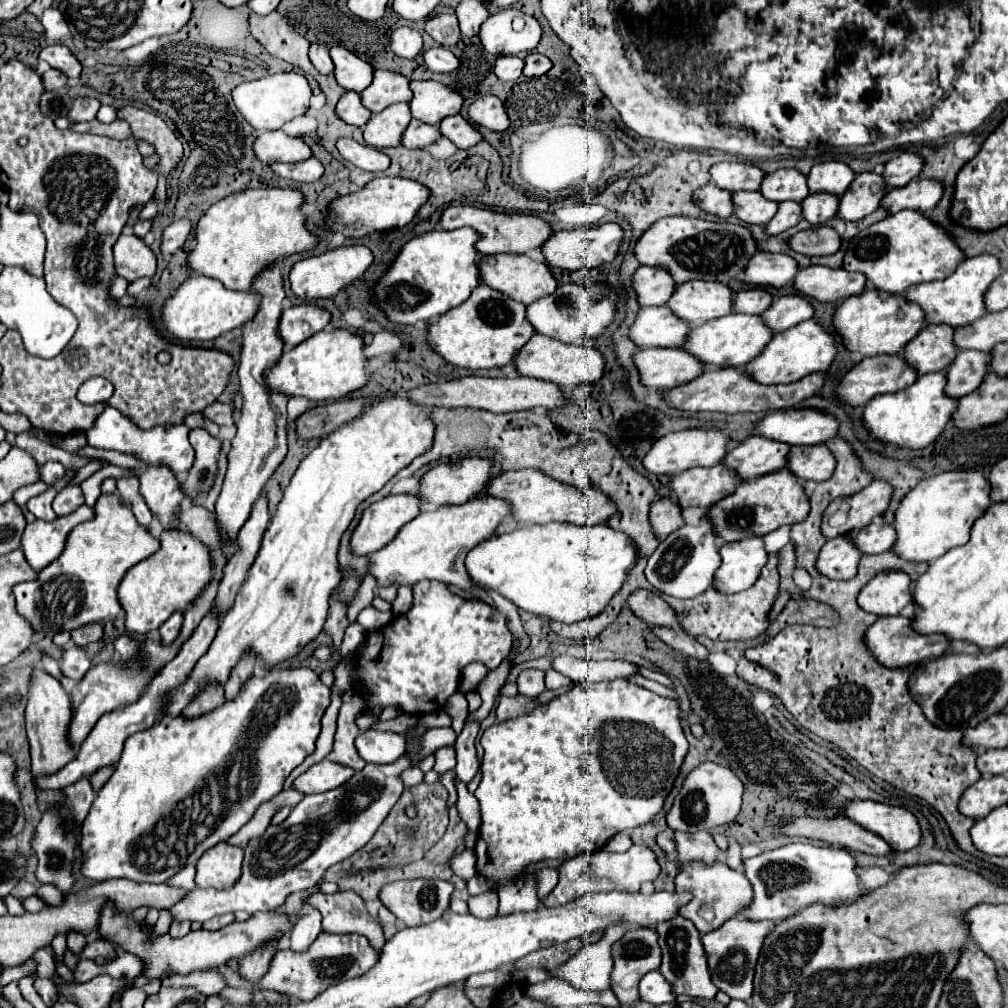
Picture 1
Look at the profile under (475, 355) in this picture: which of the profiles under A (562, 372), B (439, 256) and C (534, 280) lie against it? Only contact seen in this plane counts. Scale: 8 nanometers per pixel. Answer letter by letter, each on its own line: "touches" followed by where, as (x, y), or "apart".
A: touches (521, 347)
B: touches (462, 302)
C: touches (504, 293)

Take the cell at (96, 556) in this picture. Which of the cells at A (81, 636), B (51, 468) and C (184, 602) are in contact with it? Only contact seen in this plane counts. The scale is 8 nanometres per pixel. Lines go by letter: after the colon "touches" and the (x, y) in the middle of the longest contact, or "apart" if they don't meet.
A: touches (87, 623)
B: apart
C: touches (131, 568)

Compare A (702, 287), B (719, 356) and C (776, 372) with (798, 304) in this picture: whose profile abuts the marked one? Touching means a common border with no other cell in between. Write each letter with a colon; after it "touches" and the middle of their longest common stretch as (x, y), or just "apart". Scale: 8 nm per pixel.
A: apart
B: touches (767, 324)
C: touches (793, 325)

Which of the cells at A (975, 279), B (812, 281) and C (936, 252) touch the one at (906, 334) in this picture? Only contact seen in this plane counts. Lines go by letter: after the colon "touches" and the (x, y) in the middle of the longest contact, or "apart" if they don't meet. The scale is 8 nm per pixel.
A: touches (919, 306)
B: touches (855, 294)
C: touches (882, 292)

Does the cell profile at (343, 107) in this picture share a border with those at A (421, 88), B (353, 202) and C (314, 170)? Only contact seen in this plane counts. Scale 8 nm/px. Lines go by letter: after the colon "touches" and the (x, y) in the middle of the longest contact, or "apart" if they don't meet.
A: apart
B: apart
C: apart

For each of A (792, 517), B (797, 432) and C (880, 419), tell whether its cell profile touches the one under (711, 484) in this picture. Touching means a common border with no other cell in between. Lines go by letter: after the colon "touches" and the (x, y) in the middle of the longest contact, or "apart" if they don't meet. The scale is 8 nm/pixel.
A: touches (726, 496)
B: apart
C: apart

